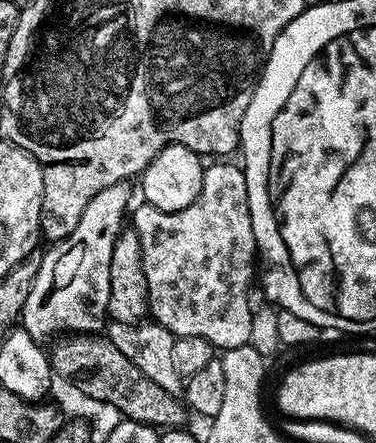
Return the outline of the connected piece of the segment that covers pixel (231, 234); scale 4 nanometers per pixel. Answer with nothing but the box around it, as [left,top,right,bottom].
[130,160,258,351]

